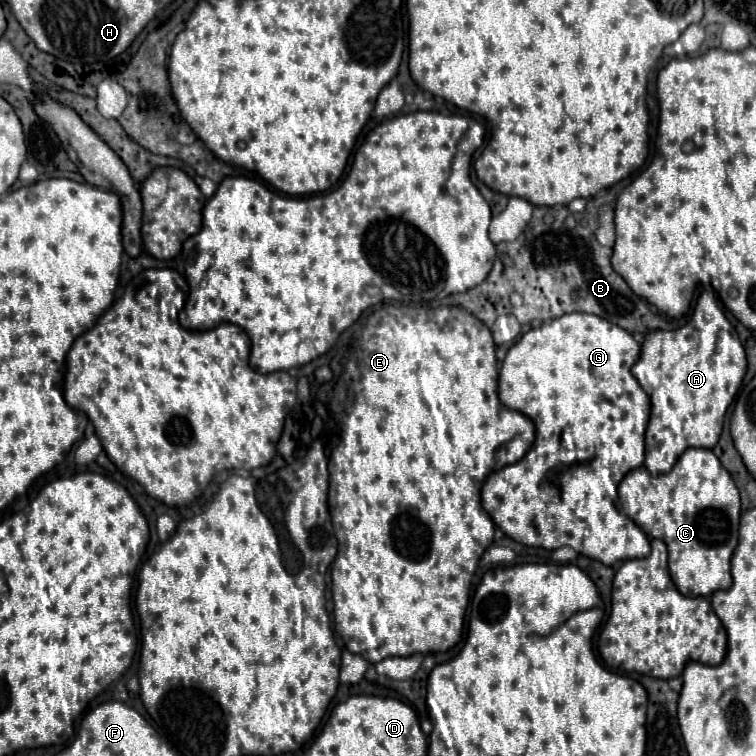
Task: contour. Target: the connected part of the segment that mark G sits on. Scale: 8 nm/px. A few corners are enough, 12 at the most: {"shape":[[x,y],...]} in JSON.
{"shape":[[561,315],[507,351],[535,423],[491,473],[505,535],[603,565],[647,557],[617,505],[651,405],[629,331]]}

